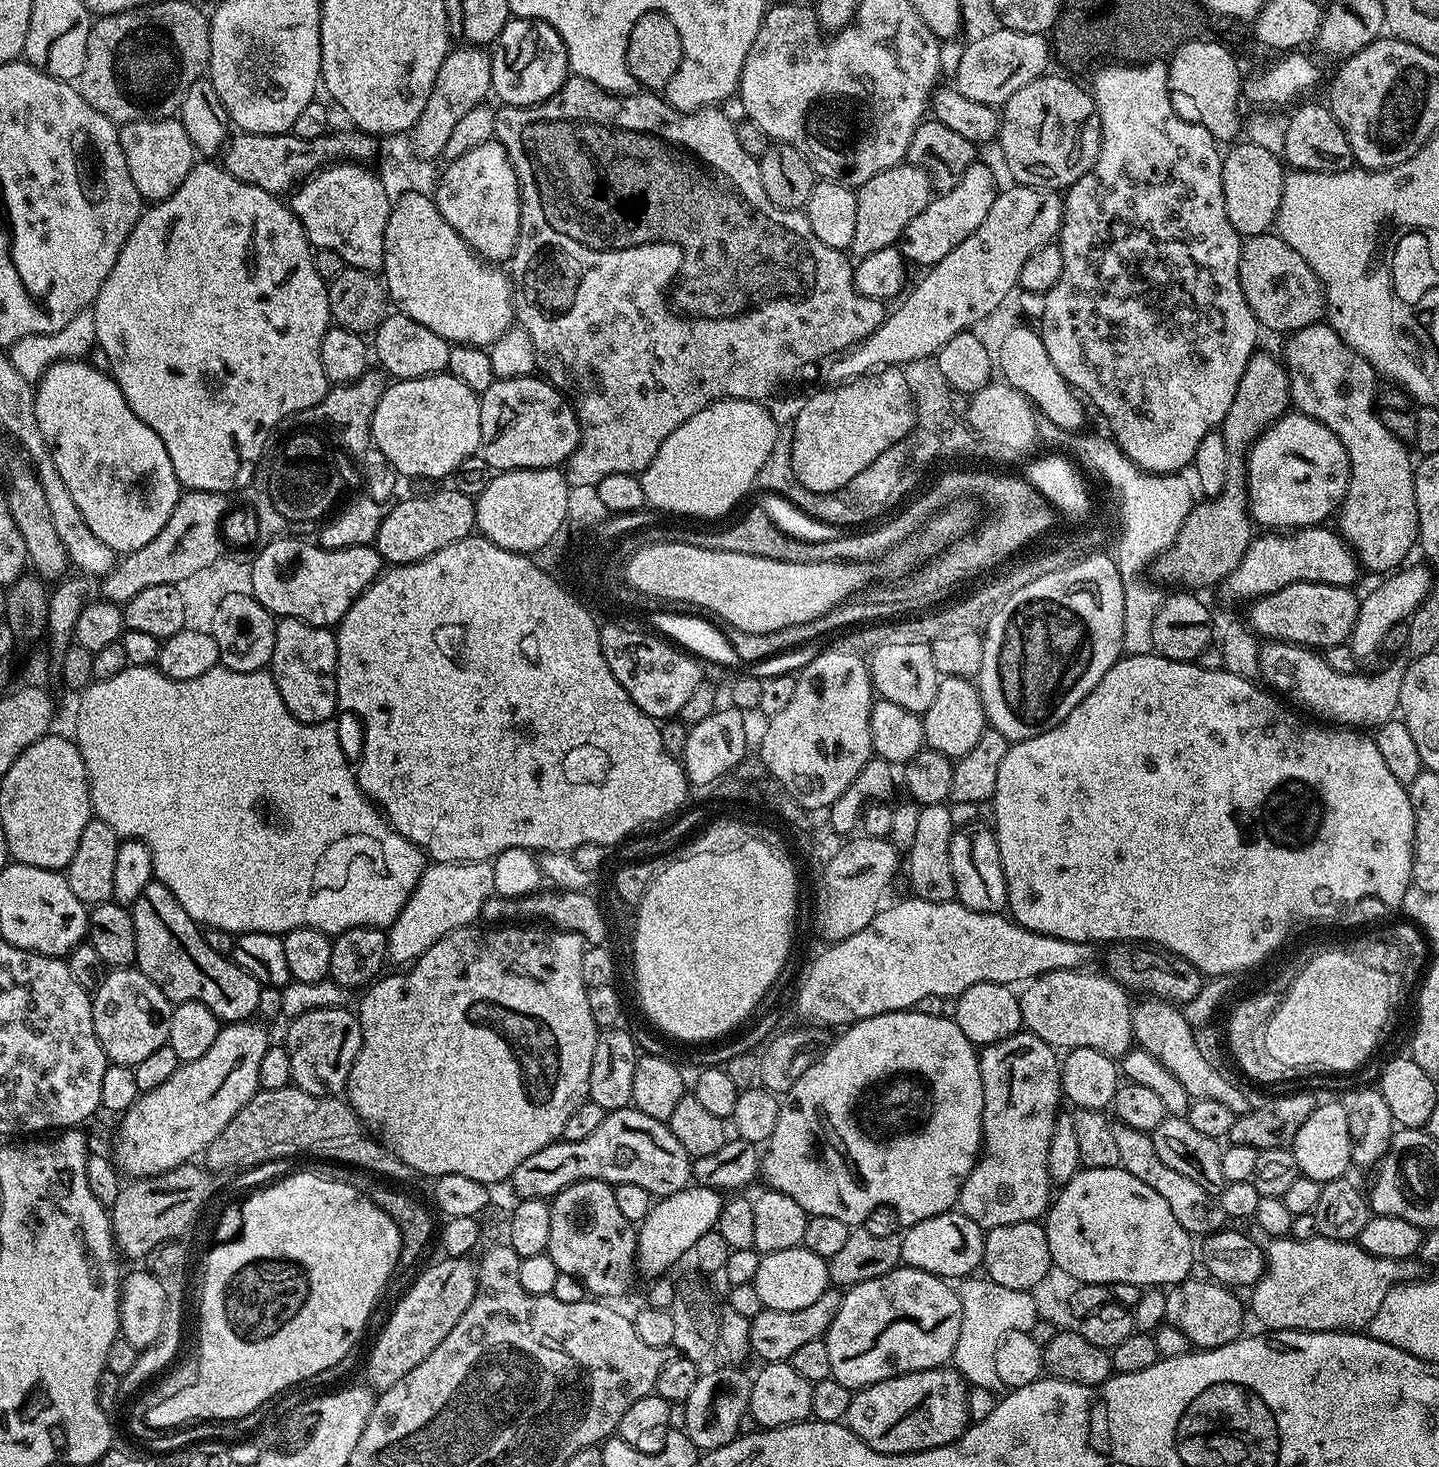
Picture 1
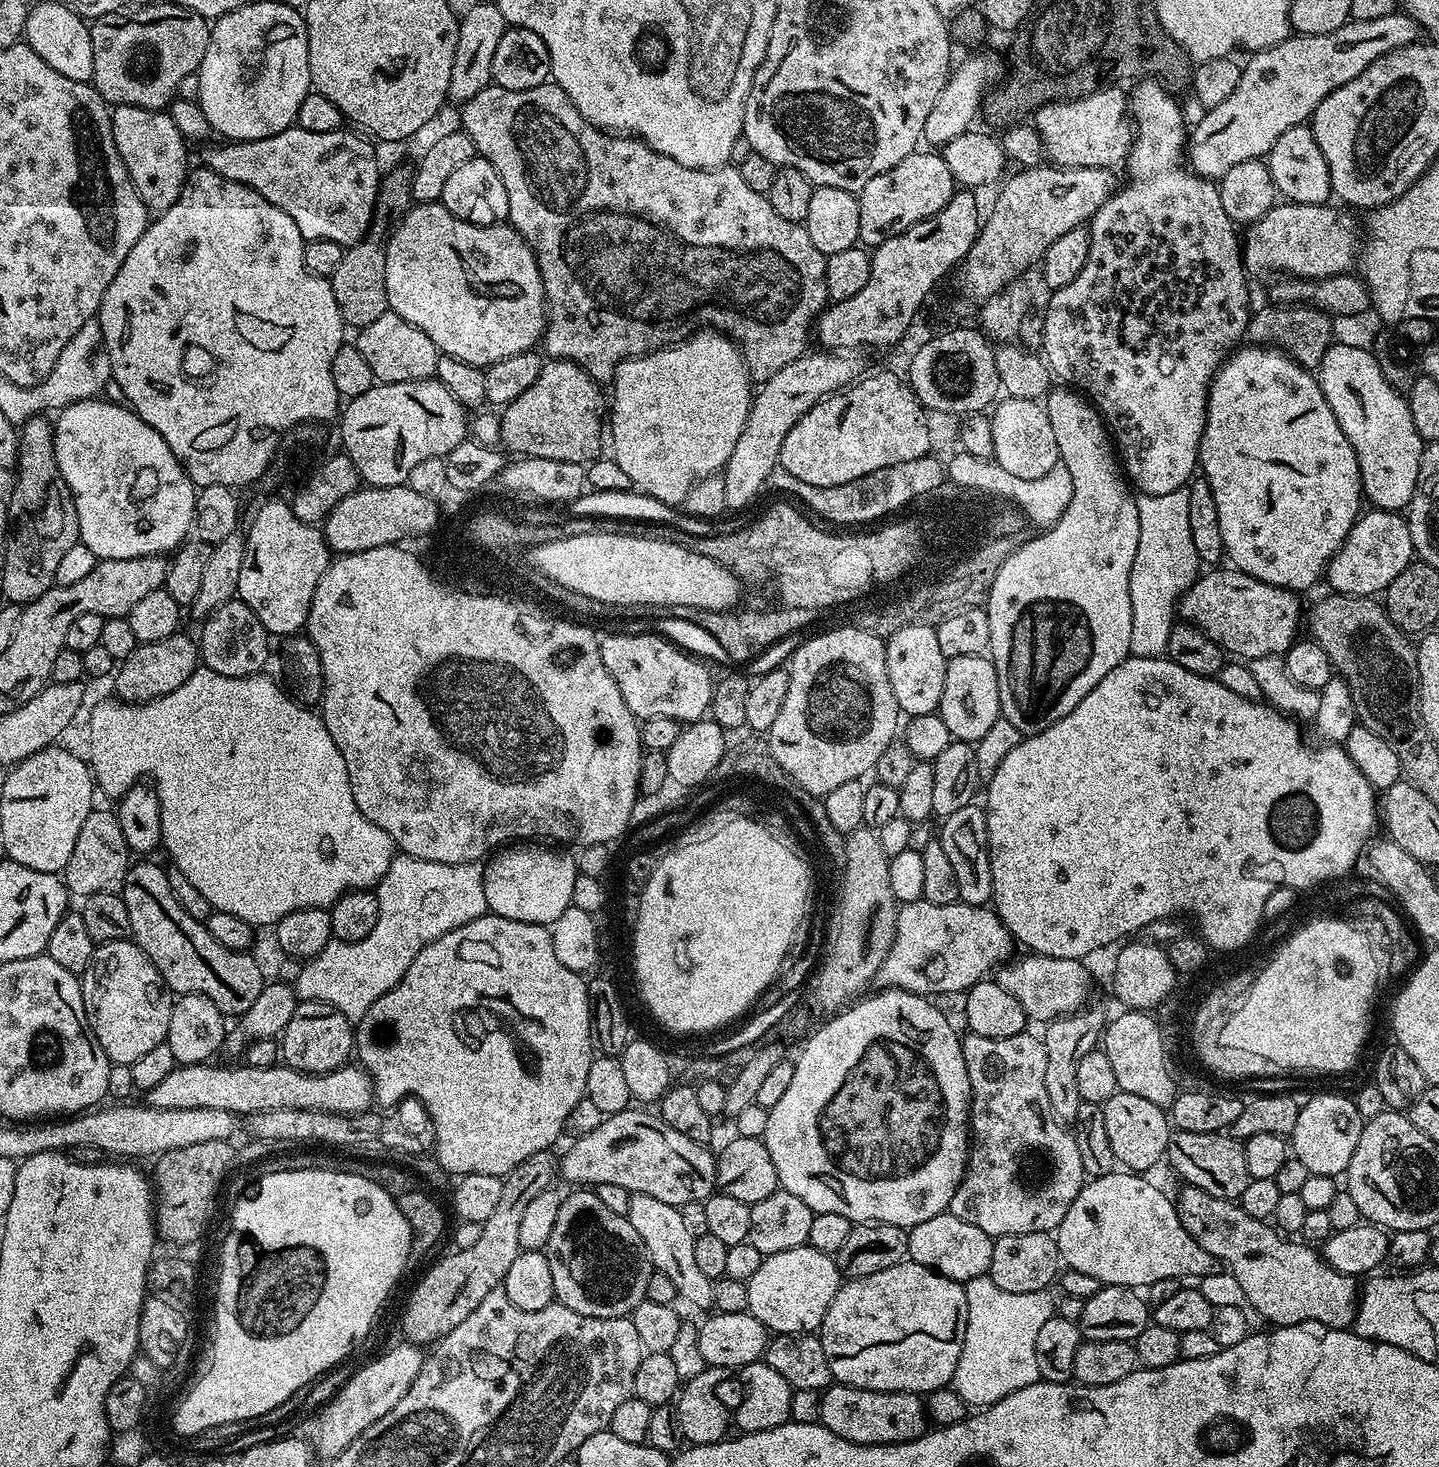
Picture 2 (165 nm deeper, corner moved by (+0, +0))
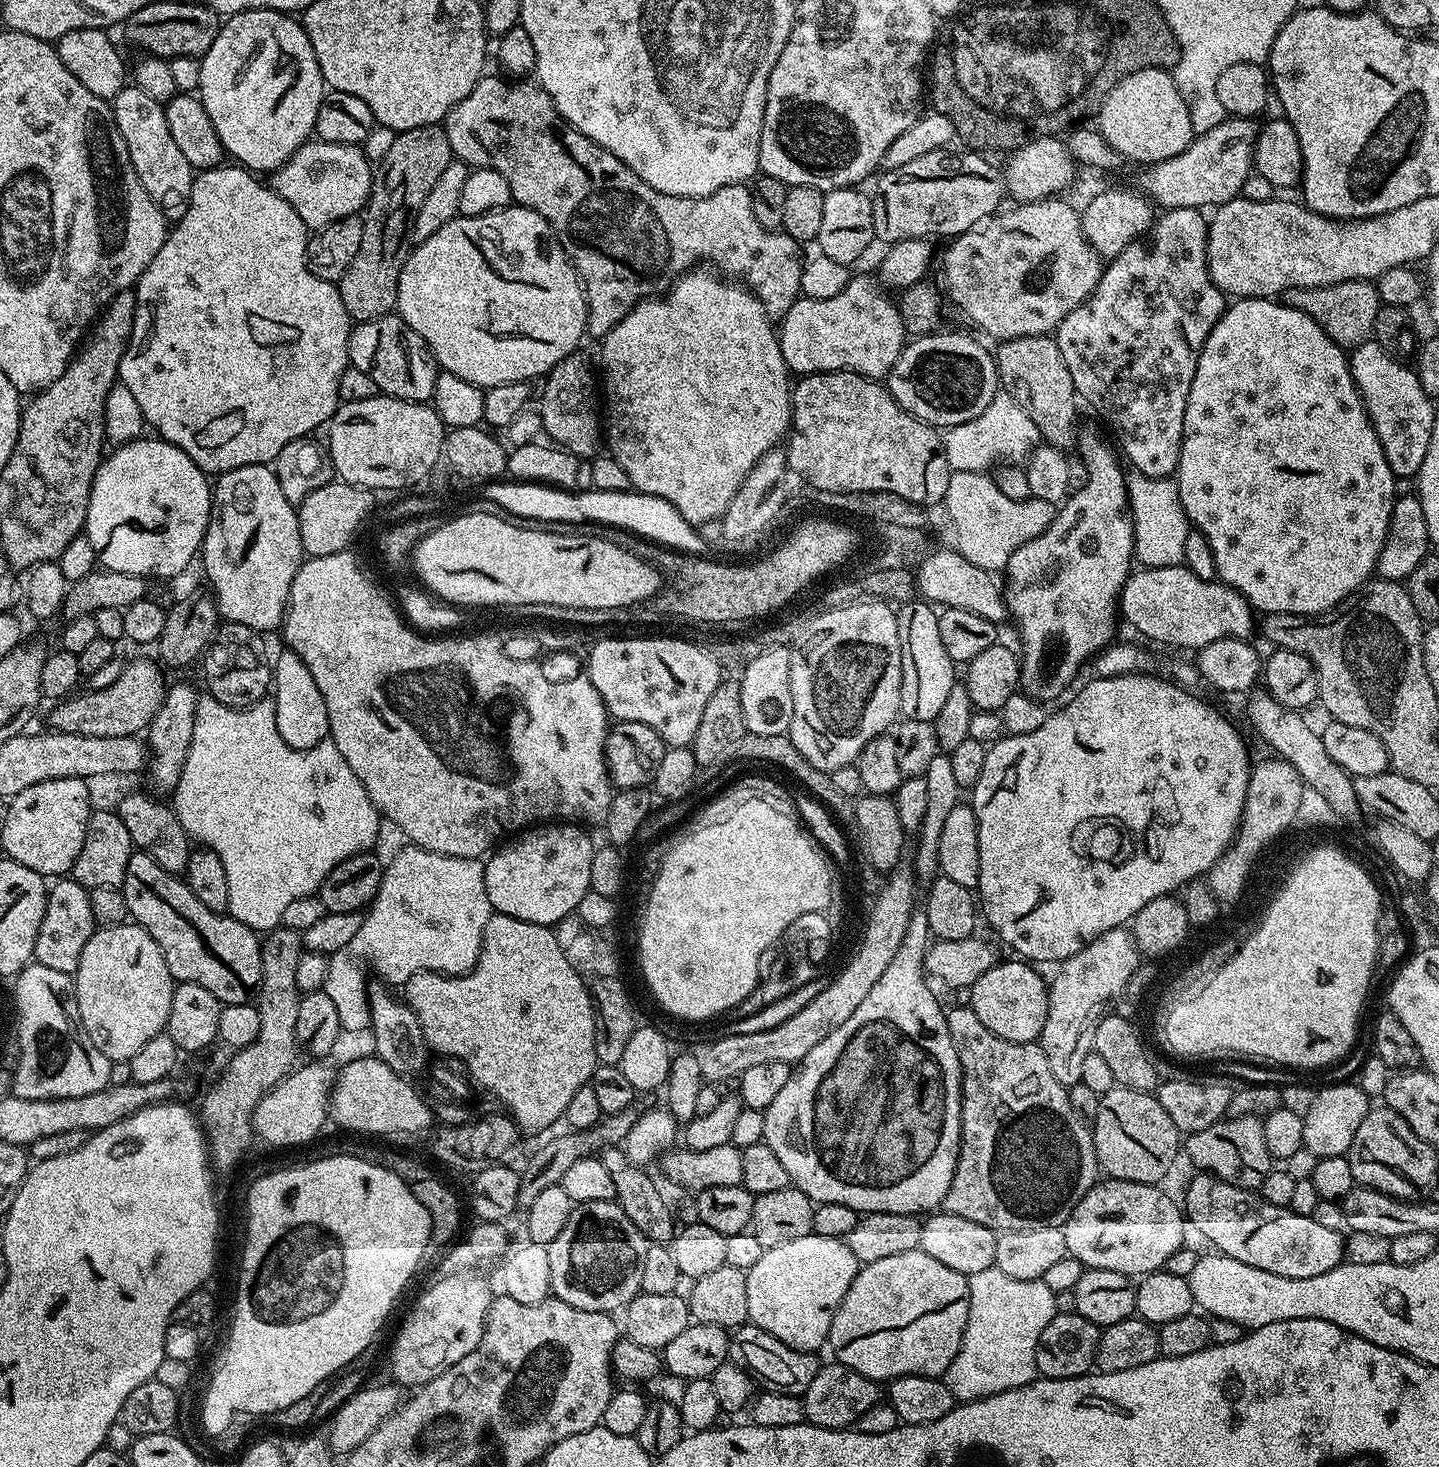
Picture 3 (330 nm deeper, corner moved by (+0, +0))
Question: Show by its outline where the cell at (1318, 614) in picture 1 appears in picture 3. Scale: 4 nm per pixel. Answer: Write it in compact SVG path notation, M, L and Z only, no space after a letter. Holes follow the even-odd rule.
M1171 564L1165 568L1141 567L1133 571L1120 592L1118 612L1123 619L1124 616L1128 619L1130 627L1137 628L1146 639L1169 644L1172 648L1192 648L1191 650L1198 650L1218 638L1227 636L1248 640L1252 632L1252 616L1254 617L1252 605L1241 592L1216 578L1198 578L1198 575L1192 573L1188 567L1179 564Z

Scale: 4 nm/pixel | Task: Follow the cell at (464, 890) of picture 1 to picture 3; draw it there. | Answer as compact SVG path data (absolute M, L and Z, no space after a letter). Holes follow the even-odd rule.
M407 846L392 861L387 861L380 889L363 917L358 934L346 946L327 957L328 969L322 991L334 1002L338 1022L345 1033L364 1032L370 1028L368 1019L368 968L373 968L389 985L402 986L419 972L443 972L445 976L463 976L480 957L486 922L494 915L486 894L485 861L474 858L454 858L434 854L425 848Z

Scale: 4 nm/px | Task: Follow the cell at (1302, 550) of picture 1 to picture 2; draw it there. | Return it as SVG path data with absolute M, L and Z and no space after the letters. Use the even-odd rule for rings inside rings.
M1368 511L1357 519L1346 542L1328 564L1326 580L1332 583L1331 591L1341 596L1375 597L1383 593L1390 582L1394 582L1394 578L1398 578L1398 574L1402 574L1402 570L1406 570L1406 566L1414 560L1407 519L1400 512Z

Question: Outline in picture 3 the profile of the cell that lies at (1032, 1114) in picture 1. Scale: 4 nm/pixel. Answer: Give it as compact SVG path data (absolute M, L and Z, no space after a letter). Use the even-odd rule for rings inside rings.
M952 1006L946 1012L946 1026L950 1030L950 1038L956 1044L956 1053L960 1059L960 1074L962 1077L962 1095L960 1097L960 1157L956 1159L954 1178L950 1182L950 1190L946 1190L946 1198L942 1205L943 1211L954 1214L958 1218L970 1218L970 1222L978 1222L978 1226L986 1226L997 1233L1010 1230L1034 1230L1038 1226L1063 1226L1072 1216L1072 1211L1082 1202L1082 1198L1097 1183L1098 1165L1096 1162L1096 1147L1092 1141L1089 1125L1070 1106L1068 1088L1054 1078L1050 1070L1046 1054L1039 1043L1019 1044L1006 1038L998 1038L982 1022L978 1022L978 1014L969 1007Z

